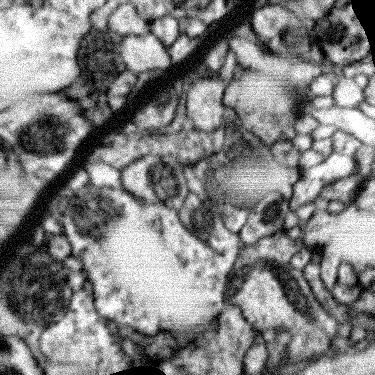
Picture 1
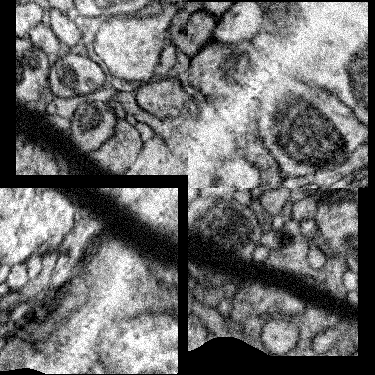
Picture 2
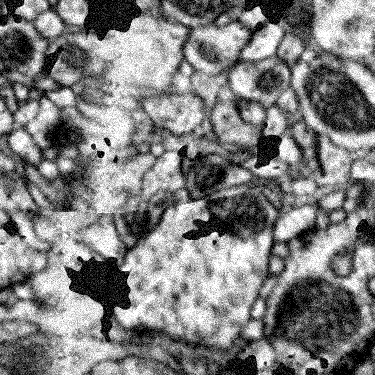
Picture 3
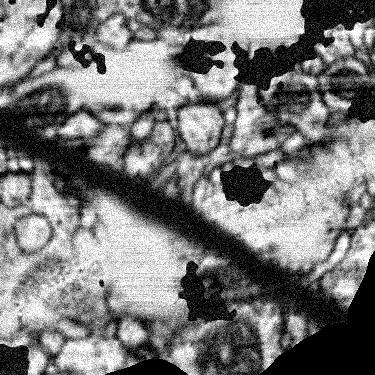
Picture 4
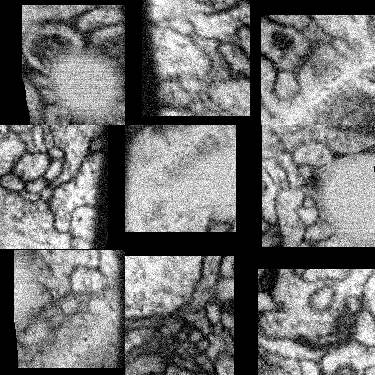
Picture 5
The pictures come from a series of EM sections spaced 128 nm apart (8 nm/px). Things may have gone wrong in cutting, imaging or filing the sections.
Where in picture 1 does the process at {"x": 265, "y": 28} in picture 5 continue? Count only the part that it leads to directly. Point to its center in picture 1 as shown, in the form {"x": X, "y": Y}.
{"x": 38, "y": 131}

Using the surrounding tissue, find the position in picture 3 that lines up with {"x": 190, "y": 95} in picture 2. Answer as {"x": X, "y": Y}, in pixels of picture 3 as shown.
{"x": 225, "y": 103}

